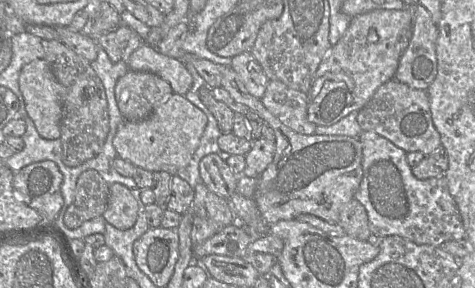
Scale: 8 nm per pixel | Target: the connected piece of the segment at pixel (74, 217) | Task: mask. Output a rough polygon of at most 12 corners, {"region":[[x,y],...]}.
{"region":[[93,169],[78,177],[68,228],[102,216],[109,184]]}

